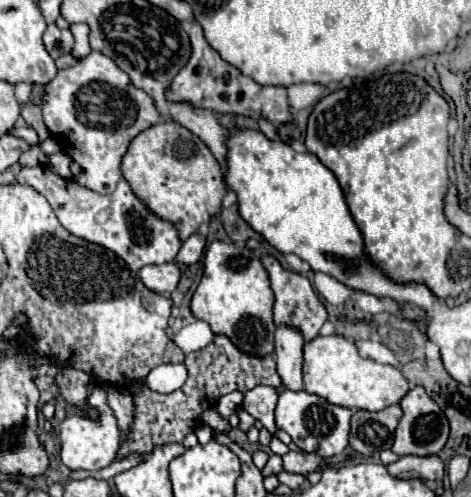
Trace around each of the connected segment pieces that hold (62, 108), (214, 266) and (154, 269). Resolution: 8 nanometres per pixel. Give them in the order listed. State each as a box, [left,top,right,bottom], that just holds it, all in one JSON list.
[[38,50,162,194],[192,240,274,356],[138,262,180,296]]

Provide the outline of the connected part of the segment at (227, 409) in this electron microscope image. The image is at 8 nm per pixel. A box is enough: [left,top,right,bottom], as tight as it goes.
[216,392,244,418]

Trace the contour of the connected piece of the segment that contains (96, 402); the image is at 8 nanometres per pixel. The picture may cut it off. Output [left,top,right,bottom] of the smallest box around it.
[60,388,120,470]

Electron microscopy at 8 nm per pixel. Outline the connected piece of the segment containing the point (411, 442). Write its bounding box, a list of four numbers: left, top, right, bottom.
[392,386,448,456]

